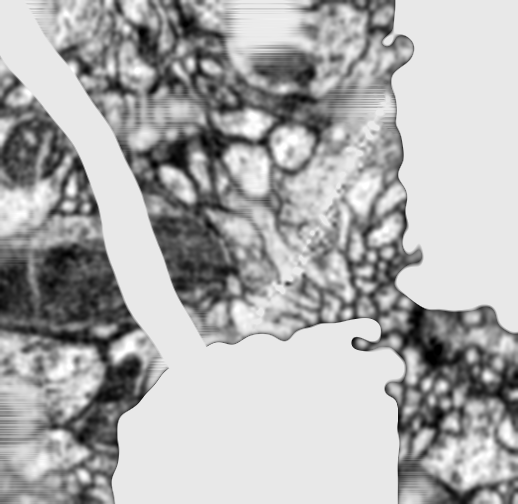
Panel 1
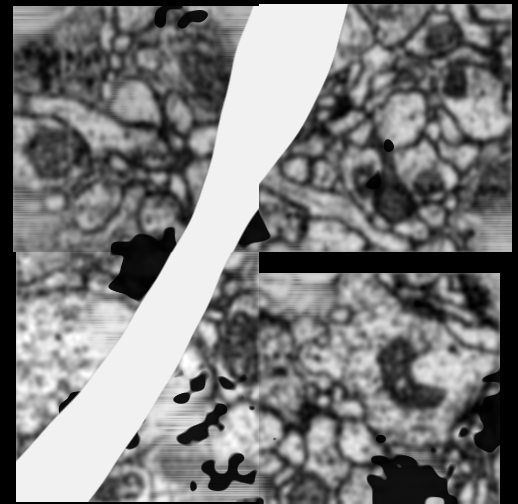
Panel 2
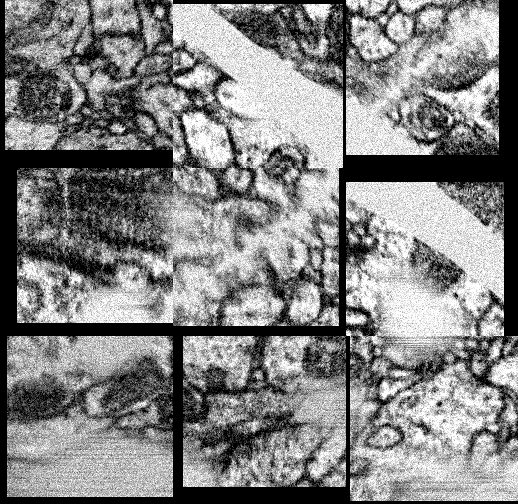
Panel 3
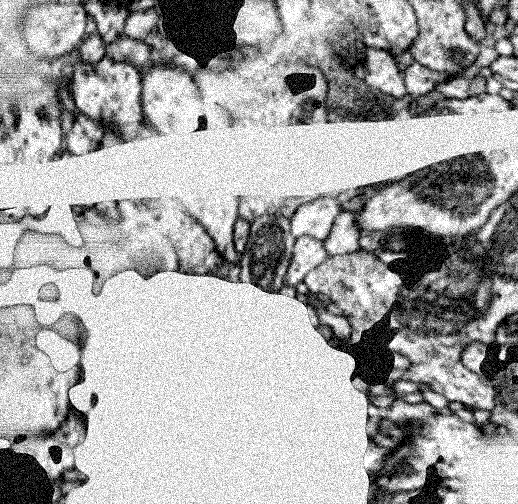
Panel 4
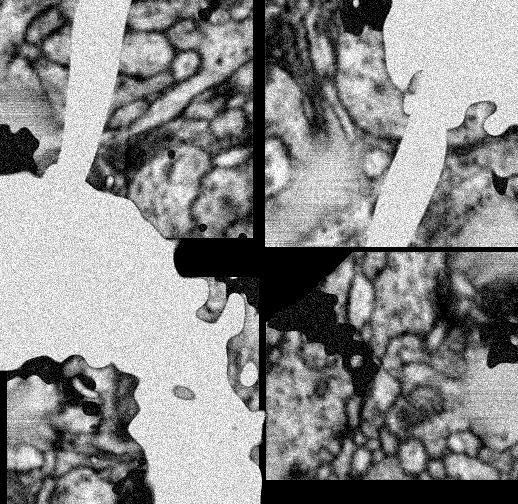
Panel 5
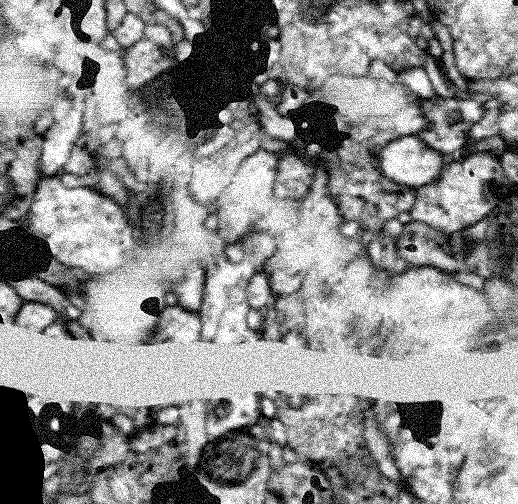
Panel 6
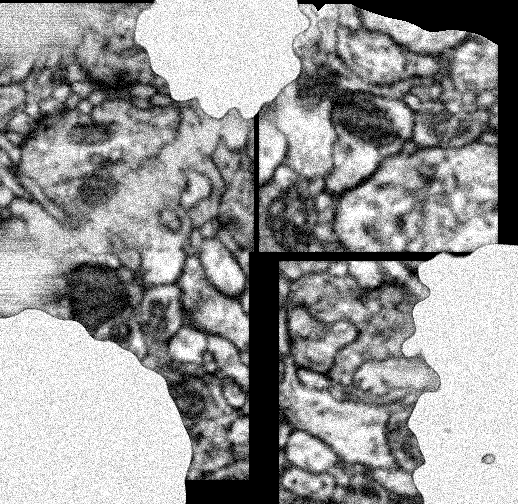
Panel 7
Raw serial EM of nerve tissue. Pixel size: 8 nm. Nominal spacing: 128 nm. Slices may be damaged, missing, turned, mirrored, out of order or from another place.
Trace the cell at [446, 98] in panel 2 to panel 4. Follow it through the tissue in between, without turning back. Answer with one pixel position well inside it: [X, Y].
[443, 45]

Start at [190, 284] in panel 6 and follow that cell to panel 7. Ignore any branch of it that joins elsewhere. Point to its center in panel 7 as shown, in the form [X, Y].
[227, 356]

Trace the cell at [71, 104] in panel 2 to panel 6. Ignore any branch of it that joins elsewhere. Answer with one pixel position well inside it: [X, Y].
[233, 403]

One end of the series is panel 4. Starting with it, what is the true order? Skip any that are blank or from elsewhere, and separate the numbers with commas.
4, 1, 3, 5, 6, 7, 2

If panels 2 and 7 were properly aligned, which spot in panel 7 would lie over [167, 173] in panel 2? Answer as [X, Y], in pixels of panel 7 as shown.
[302, 379]

